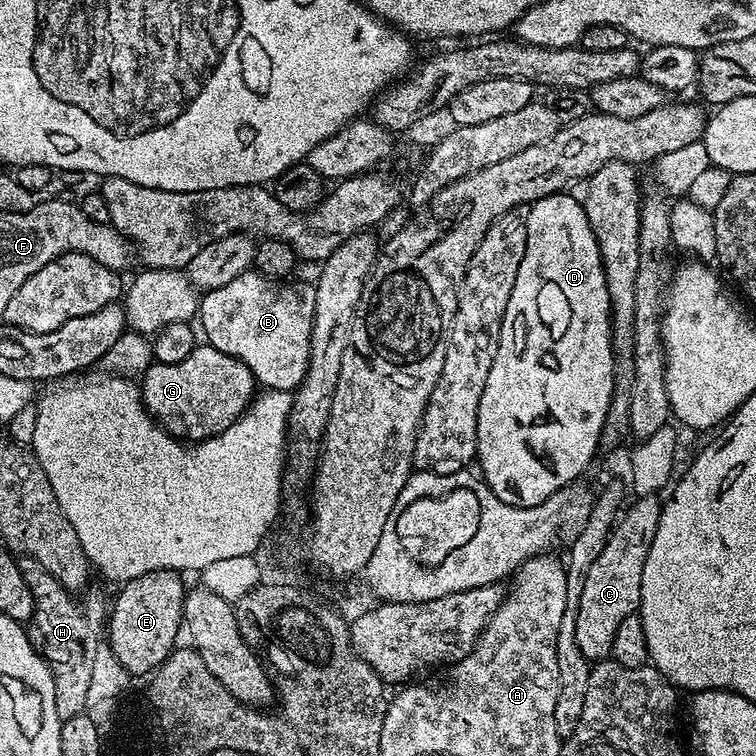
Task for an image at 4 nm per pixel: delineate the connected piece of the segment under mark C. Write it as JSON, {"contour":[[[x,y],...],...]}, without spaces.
{"contour":[[[653,494],[640,496],[631,504],[632,501],[623,509],[622,515],[617,519],[616,527],[608,535],[608,541],[602,554],[598,554],[598,558],[594,558],[594,566],[590,566],[590,570],[586,574],[586,582],[582,586],[582,598],[576,619],[576,641],[578,650],[582,650],[582,654],[590,662],[599,662],[611,657],[614,634],[618,631],[618,626],[640,607],[642,566],[646,566],[646,554],[650,554],[650,542],[654,542],[654,533],[658,530],[662,500],[659,495]]]}

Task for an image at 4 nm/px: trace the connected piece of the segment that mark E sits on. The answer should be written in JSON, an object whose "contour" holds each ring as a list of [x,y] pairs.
{"contour":[[[154,570],[133,580],[123,581],[121,588],[124,589],[117,594],[112,608],[110,606],[110,617],[106,622],[106,640],[112,651],[116,653],[116,657],[120,659],[120,663],[123,664],[124,671],[133,677],[144,675],[147,677],[155,673],[165,658],[177,647],[176,639],[182,636],[184,623],[184,594],[186,591],[184,580],[185,577],[179,572]]]}

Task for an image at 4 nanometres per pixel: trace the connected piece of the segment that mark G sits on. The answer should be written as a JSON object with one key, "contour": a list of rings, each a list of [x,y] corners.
{"contour":[[[201,343],[182,362],[149,364],[142,374],[144,406],[153,421],[185,441],[208,440],[237,423],[258,392],[251,369],[238,358]]]}

